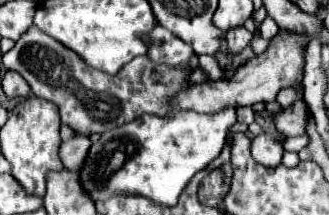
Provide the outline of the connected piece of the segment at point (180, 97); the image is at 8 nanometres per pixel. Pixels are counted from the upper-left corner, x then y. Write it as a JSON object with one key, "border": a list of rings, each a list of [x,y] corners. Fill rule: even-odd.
{"border":[[[280,29],[268,49],[256,57],[252,57],[246,65],[242,65],[236,75],[228,81],[208,81],[202,85],[192,85],[186,91],[180,91],[174,99],[172,105],[180,109],[192,109],[200,113],[218,113],[226,107],[240,107],[240,105],[256,105],[260,101],[268,103],[274,101],[276,95],[286,89],[286,87],[296,87],[302,83],[304,77],[304,49],[308,35],[296,35],[296,31],[284,31]]]}

